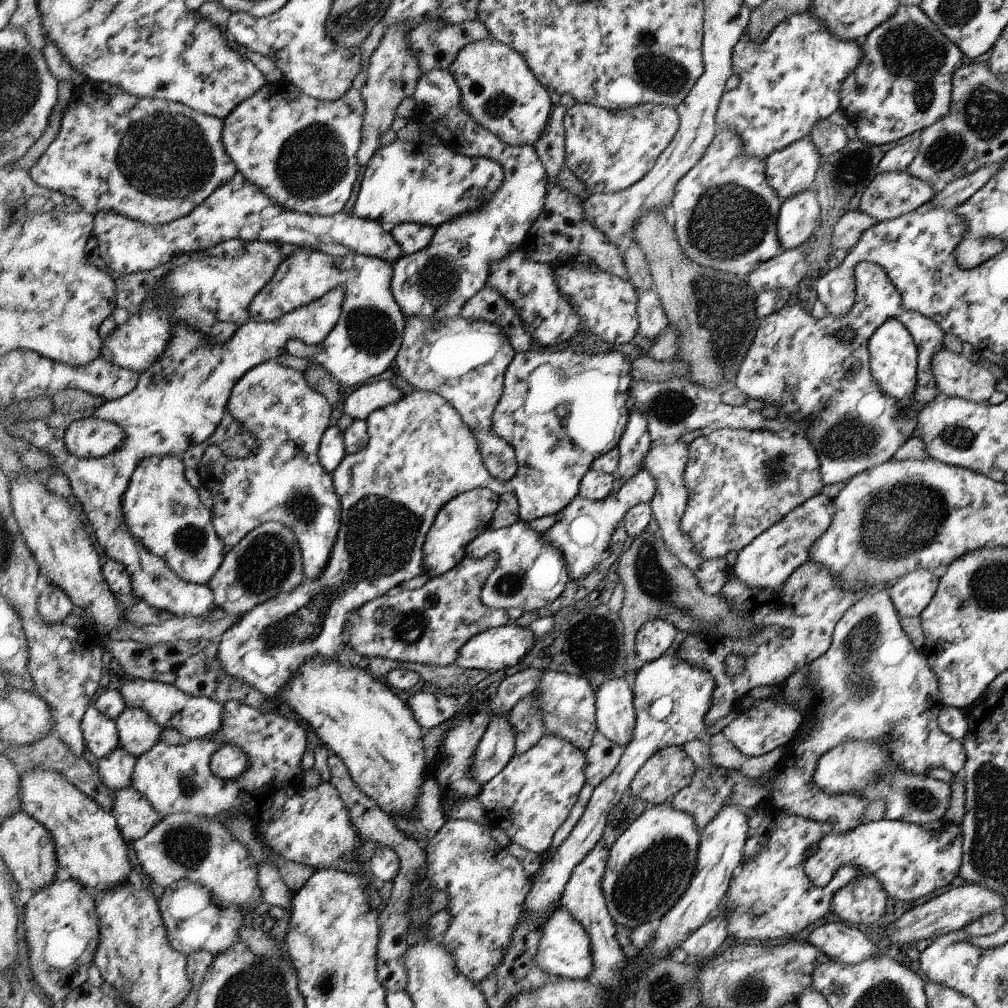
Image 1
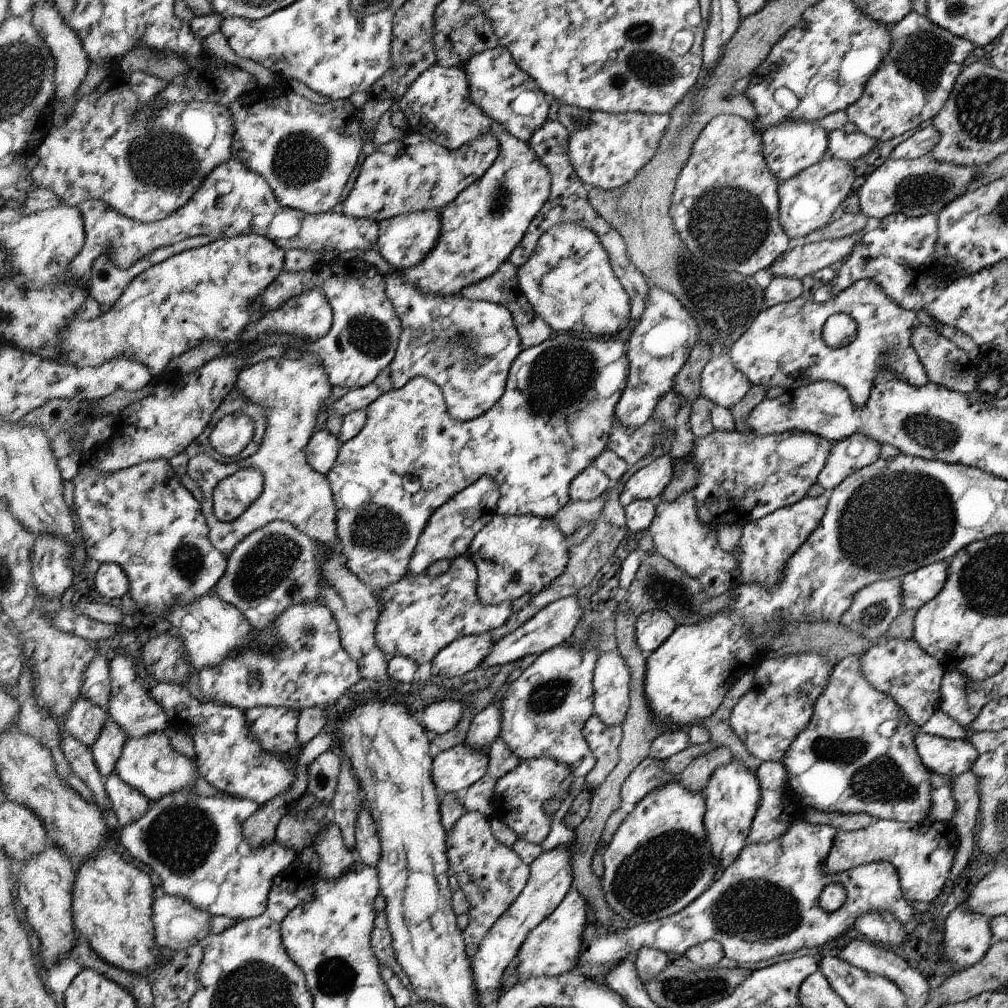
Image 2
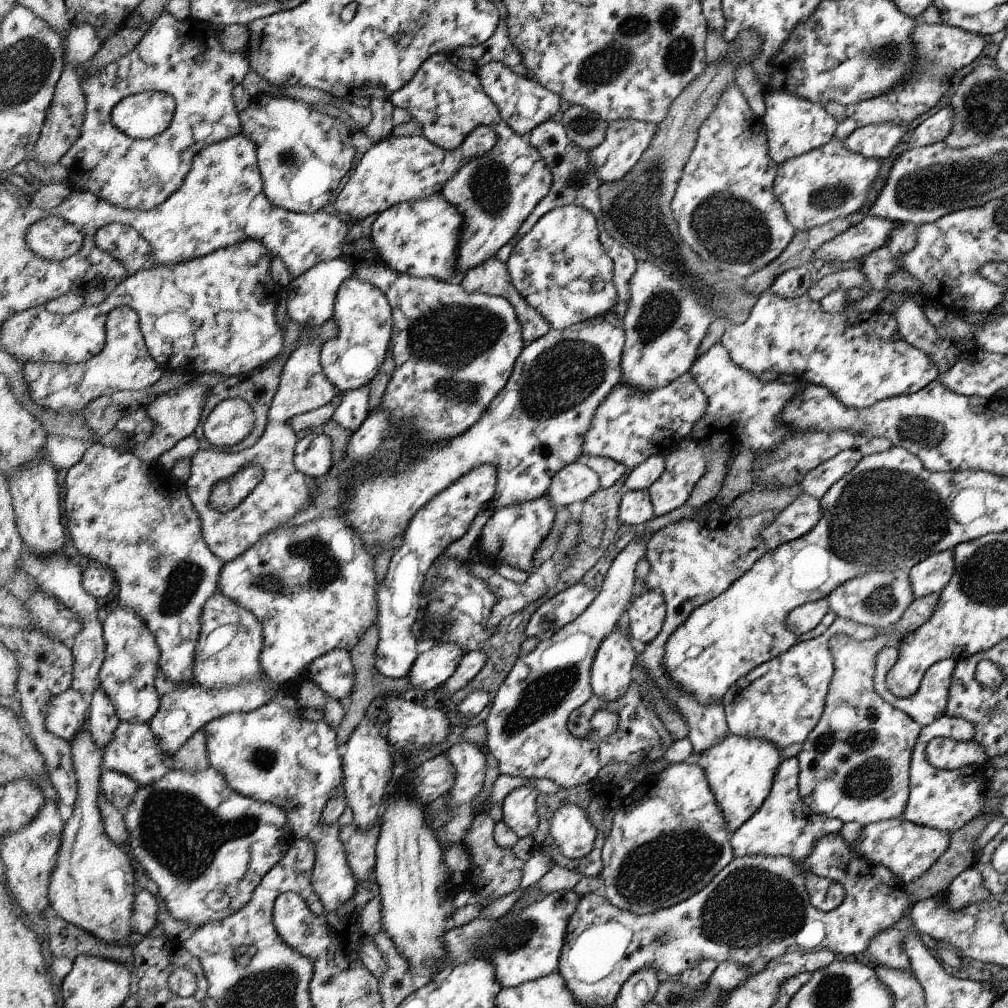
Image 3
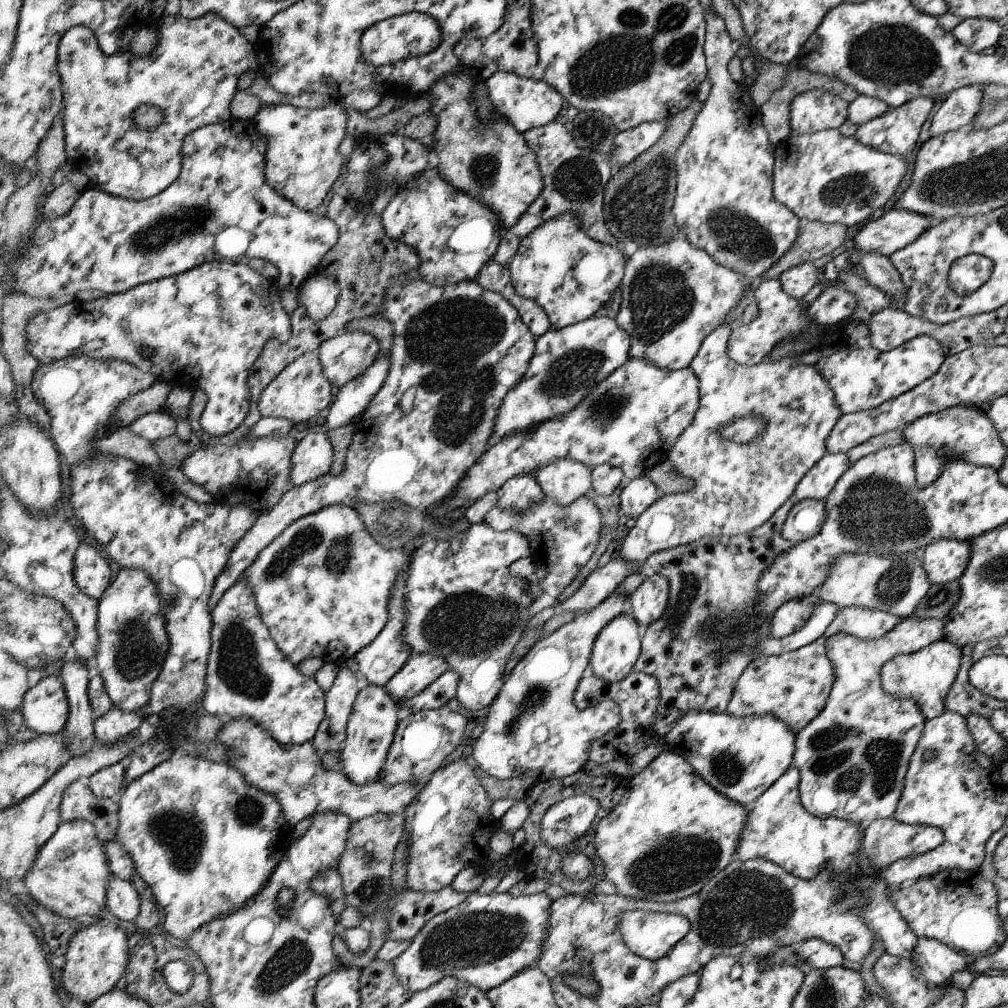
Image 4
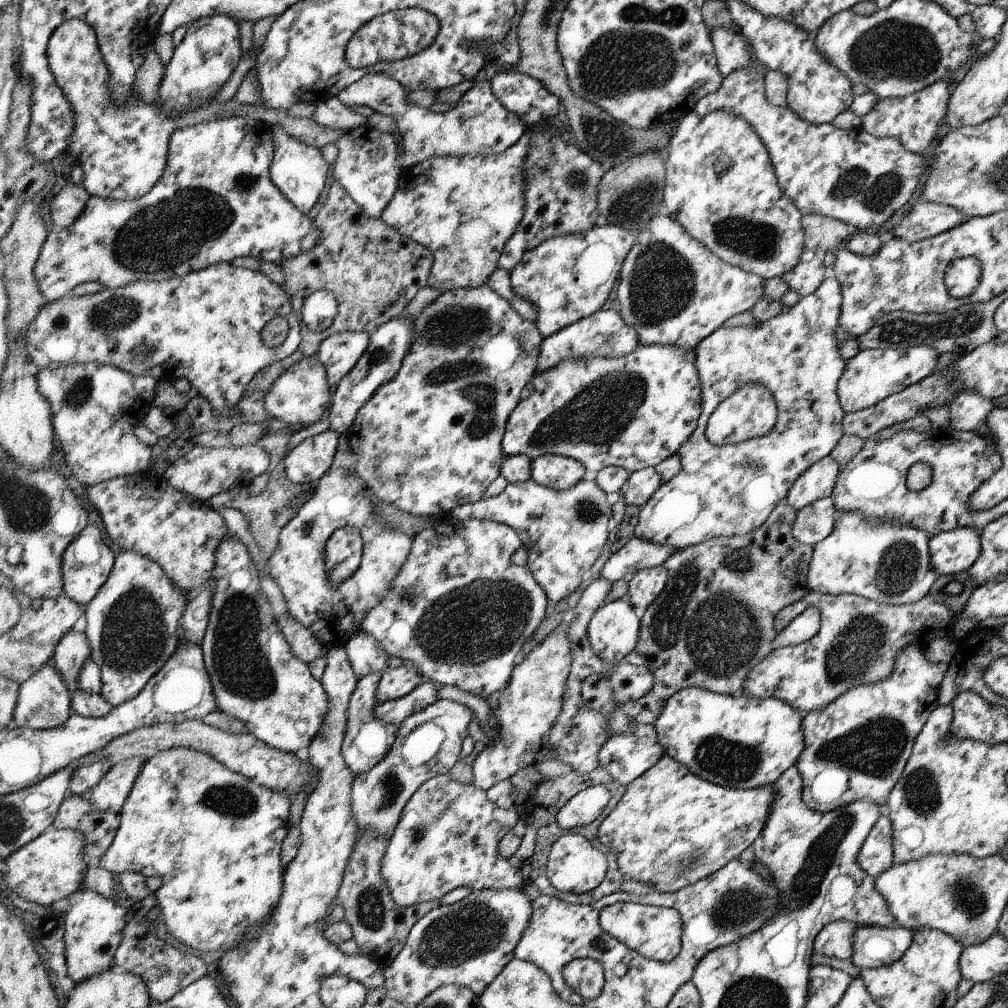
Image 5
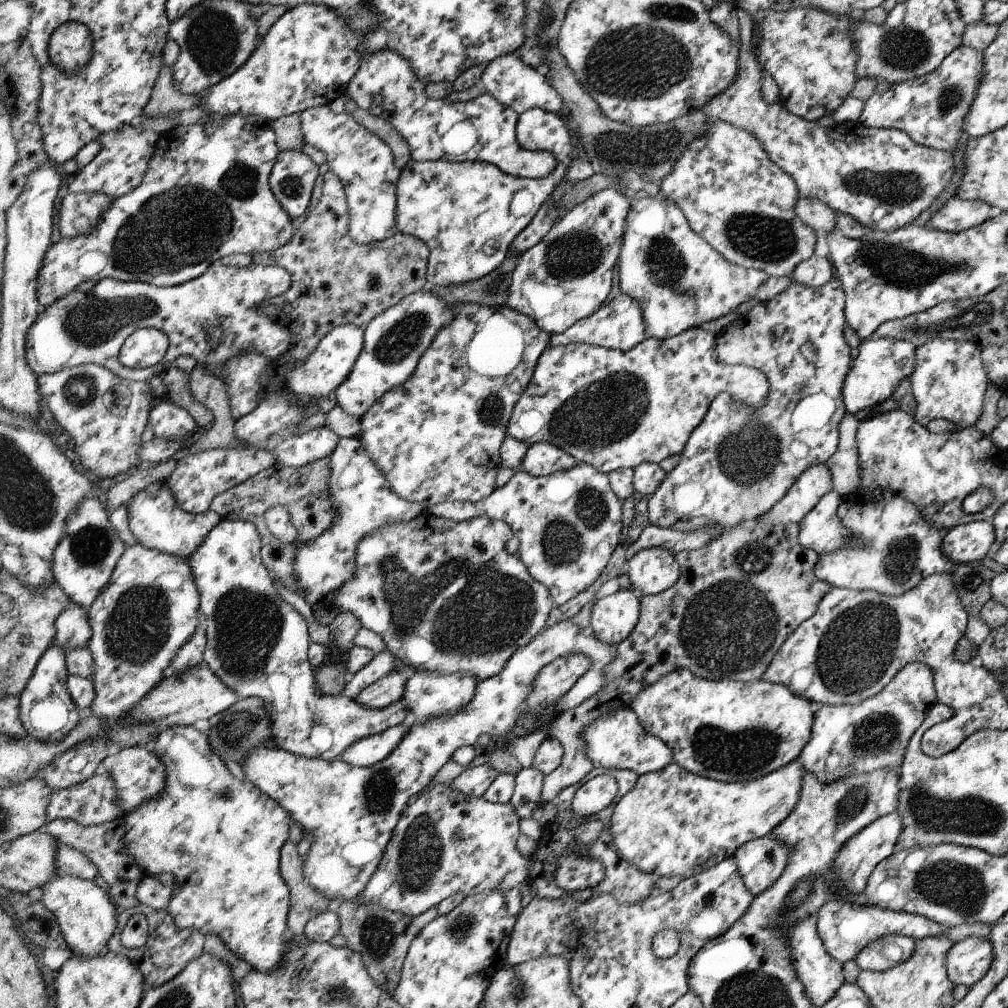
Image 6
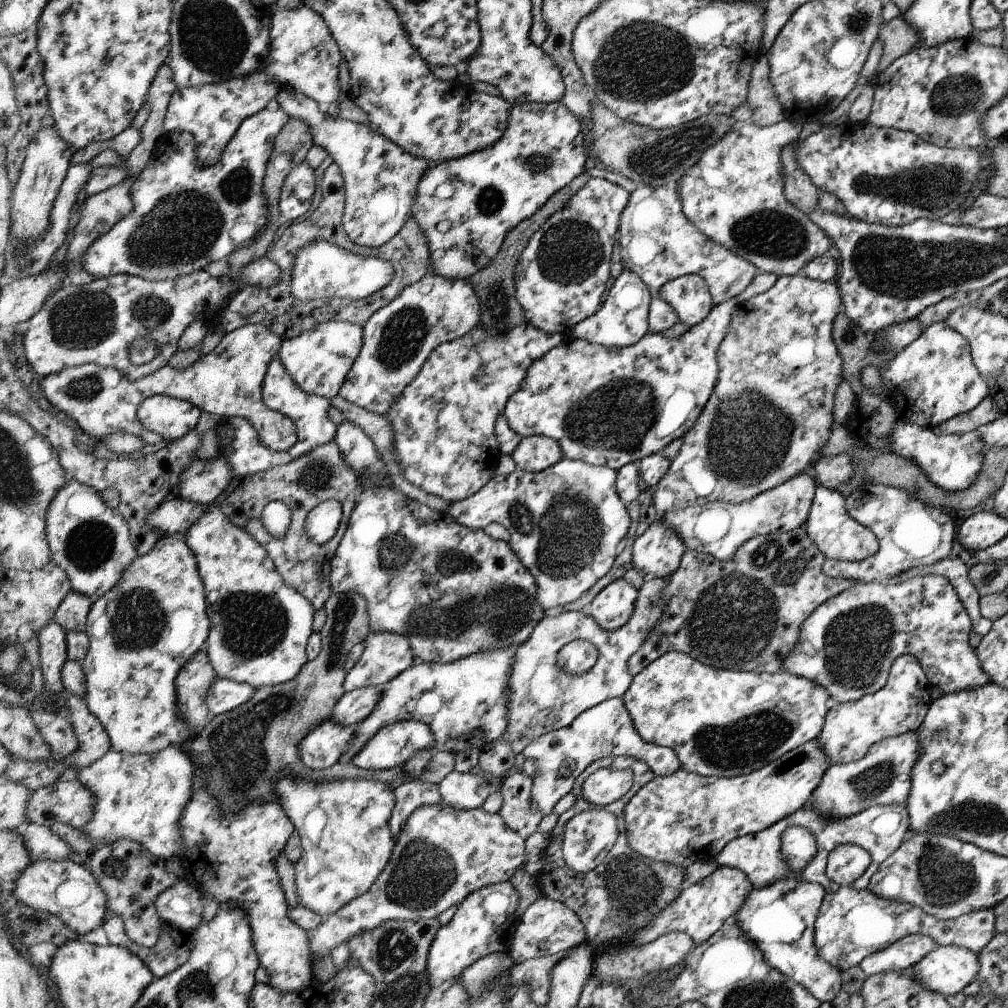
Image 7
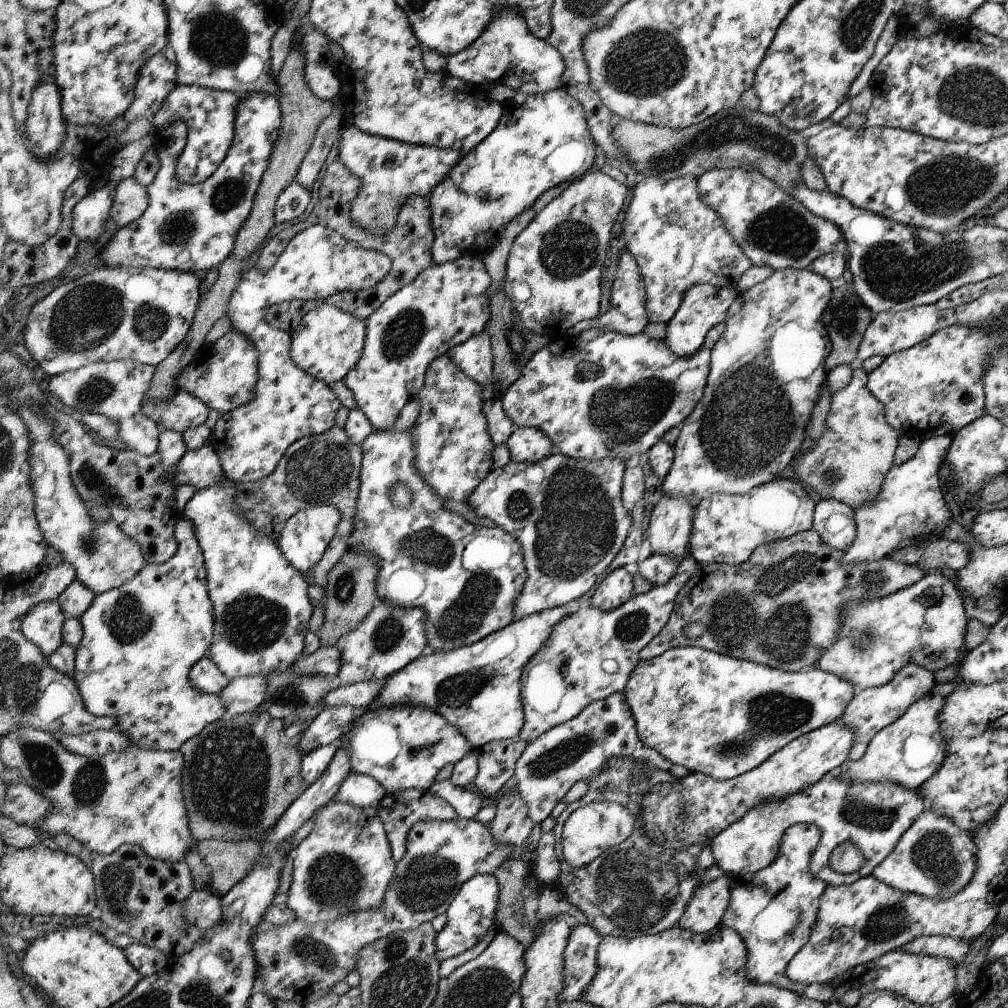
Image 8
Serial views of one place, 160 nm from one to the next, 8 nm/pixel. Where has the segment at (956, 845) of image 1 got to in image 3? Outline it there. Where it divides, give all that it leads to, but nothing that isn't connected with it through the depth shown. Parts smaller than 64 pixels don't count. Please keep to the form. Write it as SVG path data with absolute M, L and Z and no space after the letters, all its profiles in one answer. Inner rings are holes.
M897 819L878 821L863 827L860 836L850 850L873 863L889 867L903 885L917 881L946 852L952 834L933 829L909 820Z

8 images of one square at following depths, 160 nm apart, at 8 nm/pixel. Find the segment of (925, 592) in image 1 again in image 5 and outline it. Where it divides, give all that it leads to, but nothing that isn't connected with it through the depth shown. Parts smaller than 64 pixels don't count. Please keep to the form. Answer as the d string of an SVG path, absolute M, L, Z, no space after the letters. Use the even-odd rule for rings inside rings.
M957 528L930 538L931 565L938 576L967 571L981 556L982 536L971 528Z

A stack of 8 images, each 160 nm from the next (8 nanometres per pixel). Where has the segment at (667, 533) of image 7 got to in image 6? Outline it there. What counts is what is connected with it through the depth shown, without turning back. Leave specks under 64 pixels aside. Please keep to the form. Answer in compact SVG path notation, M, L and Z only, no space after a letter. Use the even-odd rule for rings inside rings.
M665 548L642 549L627 561L631 588L643 597L668 590L680 576L677 559Z

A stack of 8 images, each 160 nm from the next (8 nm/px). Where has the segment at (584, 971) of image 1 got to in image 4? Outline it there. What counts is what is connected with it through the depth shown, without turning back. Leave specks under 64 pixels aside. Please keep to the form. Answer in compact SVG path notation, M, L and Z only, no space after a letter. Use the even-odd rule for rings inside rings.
M510 892L470 893L468 898L455 908L436 914L425 926L420 928L410 946L392 960L392 970L398 978L398 984L409 993L416 994L430 986L437 985L444 978L454 977L460 982L468 982L479 990L497 989L502 982L509 981L522 970L536 966L549 931L550 910L553 901L545 893L527 896L510 896Z

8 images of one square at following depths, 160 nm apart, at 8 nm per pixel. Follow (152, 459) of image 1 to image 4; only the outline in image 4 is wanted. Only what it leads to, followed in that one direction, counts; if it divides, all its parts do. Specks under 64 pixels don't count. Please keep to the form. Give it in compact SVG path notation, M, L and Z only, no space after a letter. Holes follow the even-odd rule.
M100 456L98 460L86 460L80 466L71 469L71 476L73 481L73 497L71 502L76 509L76 516L79 523L83 525L88 535L94 536L98 543L104 549L104 552L110 558L113 558L116 563L121 565L121 569L132 568L133 570L146 570L150 574L150 578L154 578L160 590L162 590L162 600L164 600L166 608L166 618L169 619L169 632L171 637L171 652L169 658L166 660L164 669L162 670L161 678L158 678L157 685L154 686L154 695L152 700L140 710L140 715L146 719L153 714L162 714L166 710L172 708L178 709L179 714L192 713L203 709L203 704L209 693L209 665L210 654L213 653L213 629L215 622L213 621L213 610L210 608L210 600L214 597L214 588L216 588L218 580L225 573L226 568L229 566L230 560L233 558L233 552L236 549L237 543L249 533L253 528L254 522L258 520L259 513L250 510L250 506L242 506L242 504L233 503L217 503L214 504L200 504L192 498L188 498L184 492L180 492L177 484L170 482L163 474L155 473L150 466L139 466L134 460L126 460L124 456Z

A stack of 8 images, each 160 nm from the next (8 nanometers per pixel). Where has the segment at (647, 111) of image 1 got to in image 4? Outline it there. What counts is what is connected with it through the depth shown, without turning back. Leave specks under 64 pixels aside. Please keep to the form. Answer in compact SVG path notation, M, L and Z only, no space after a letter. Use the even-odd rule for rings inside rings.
M668 120L642 123L634 129L620 131L617 145L614 146L612 158L616 160L616 168L630 165L637 160L650 146L657 145L669 129Z

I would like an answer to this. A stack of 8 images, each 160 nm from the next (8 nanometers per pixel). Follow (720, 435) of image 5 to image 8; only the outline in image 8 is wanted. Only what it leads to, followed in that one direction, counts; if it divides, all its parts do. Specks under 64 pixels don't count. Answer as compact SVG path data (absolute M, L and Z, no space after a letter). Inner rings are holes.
M722 321L709 330L708 336L705 338L705 344L696 353L684 358L674 354L674 351L671 351L670 347L663 340L650 338L649 334L646 333L626 336L606 331L595 336L590 341L583 341L573 336L556 338L550 344L546 344L540 350L537 350L532 355L532 358L529 358L529 361L523 366L520 378L515 380L505 392L502 392L500 400L504 403L505 413L509 415L516 427L538 427L541 431L545 431L553 441L555 450L566 457L586 459L587 461L597 461L610 457L632 463L639 458L640 454L648 452L657 442L662 441L664 434L671 428L681 426L686 418L693 413L698 401L704 396L707 378L711 369L709 365L711 362L711 350L724 332L725 321Z

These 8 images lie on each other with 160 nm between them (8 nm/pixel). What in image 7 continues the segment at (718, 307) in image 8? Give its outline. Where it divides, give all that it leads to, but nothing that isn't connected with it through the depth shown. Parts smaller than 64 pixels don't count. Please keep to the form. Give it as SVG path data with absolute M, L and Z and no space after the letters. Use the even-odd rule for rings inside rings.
M685 275L670 281L662 294L688 328L700 325L716 306L705 279L697 275Z

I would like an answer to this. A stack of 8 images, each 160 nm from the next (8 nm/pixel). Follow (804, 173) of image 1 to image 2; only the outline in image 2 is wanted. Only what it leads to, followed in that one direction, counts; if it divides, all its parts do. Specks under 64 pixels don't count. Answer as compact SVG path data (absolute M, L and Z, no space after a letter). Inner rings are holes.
M787 120L778 126L762 132L764 153L769 169L778 178L779 183L790 180L804 169L818 164L829 150L829 134L812 121Z

